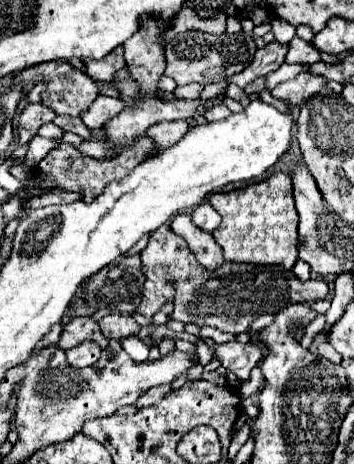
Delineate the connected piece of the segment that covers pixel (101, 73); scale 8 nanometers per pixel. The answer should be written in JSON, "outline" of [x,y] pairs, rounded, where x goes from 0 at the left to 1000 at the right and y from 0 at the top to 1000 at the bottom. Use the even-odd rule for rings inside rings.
{"outline":[[[347,101],[319,106],[319,114],[308,114],[308,123],[291,123],[285,131],[263,131],[246,127],[246,162],[263,166],[268,175],[297,175],[308,179],[319,170],[319,162],[353,144],[353,127],[347,127]]]}

